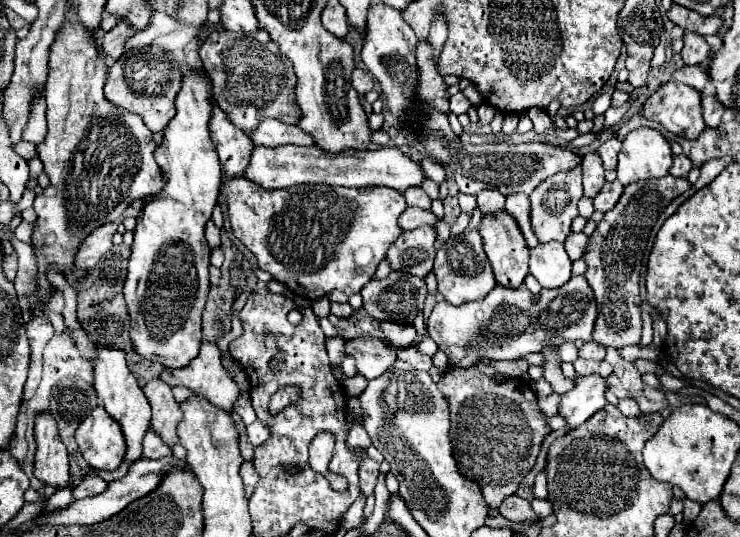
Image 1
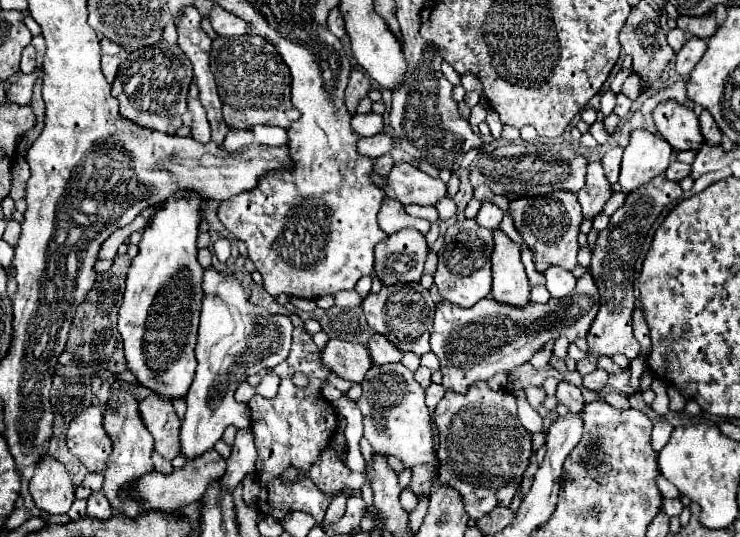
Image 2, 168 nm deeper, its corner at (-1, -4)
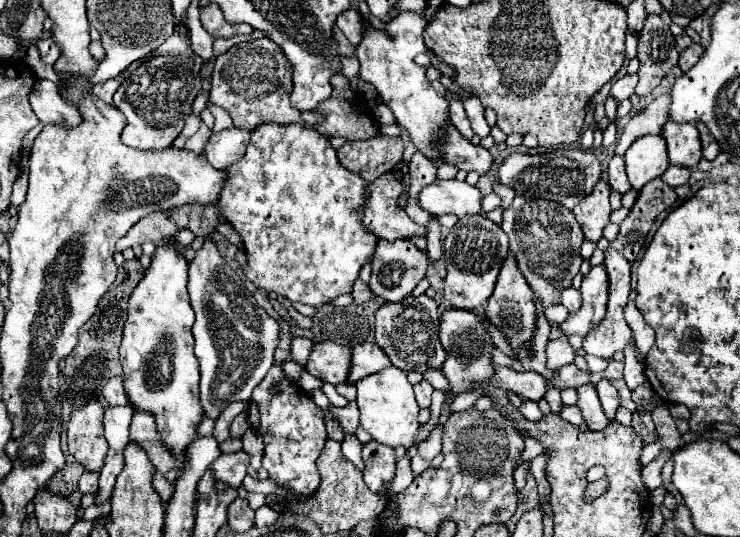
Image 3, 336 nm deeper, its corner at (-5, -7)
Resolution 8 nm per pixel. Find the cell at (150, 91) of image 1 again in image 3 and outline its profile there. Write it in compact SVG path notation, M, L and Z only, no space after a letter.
M175 27L175 33L153 53L137 59L119 77L119 89L113 105L125 115L127 125L121 133L125 145L135 149L167 149L191 115L191 105L201 91L203 59L197 57L189 45L185 27Z

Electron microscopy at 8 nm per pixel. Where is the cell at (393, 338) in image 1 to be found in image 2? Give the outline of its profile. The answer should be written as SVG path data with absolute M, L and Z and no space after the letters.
M381 334L371 336L371 340L367 342L367 350L371 352L373 364L391 364L391 362L401 362L403 358L403 352Z

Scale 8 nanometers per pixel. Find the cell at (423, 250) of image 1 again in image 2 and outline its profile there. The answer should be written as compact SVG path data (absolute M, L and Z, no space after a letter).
M403 228L377 244L375 276L379 276L383 284L419 282L427 252L425 236L415 228Z

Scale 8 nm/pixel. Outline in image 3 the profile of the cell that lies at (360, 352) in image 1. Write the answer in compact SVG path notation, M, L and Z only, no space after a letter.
M333 341L315 343L309 359L307 359L307 373L325 381L325 383L343 383L347 377L347 363L351 361L351 349L343 347Z

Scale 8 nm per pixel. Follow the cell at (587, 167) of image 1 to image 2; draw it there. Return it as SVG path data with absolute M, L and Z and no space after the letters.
M589 162L585 186L577 192L577 196L585 218L595 218L597 214L601 214L605 202L611 196L611 186L603 174L601 162Z

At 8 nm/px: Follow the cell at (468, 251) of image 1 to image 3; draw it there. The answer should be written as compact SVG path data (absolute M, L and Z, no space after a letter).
M485 215L463 217L449 231L443 245L443 261L447 265L445 277L445 299L455 309L477 309L493 293L499 269L509 253L507 235L499 225L489 221Z

